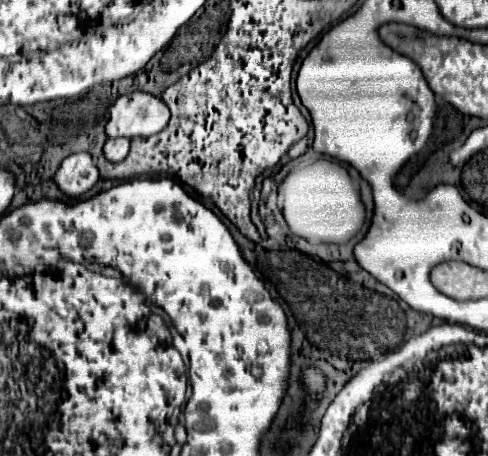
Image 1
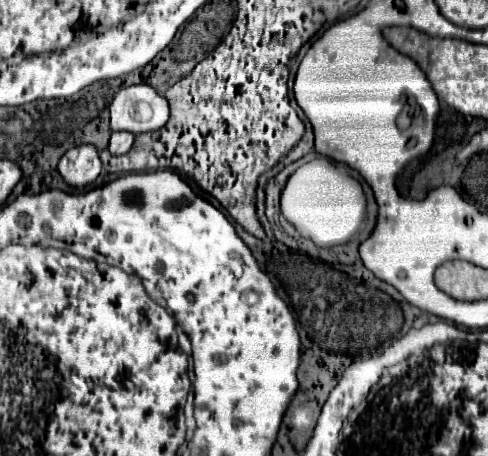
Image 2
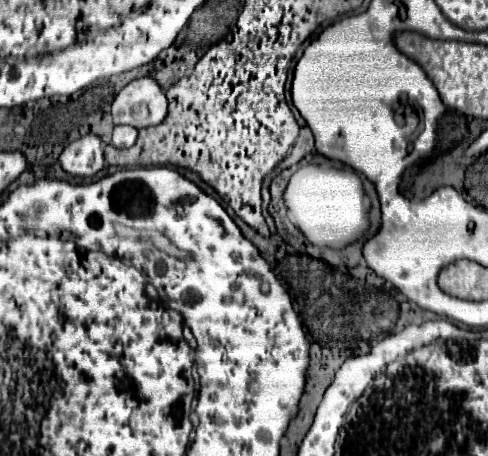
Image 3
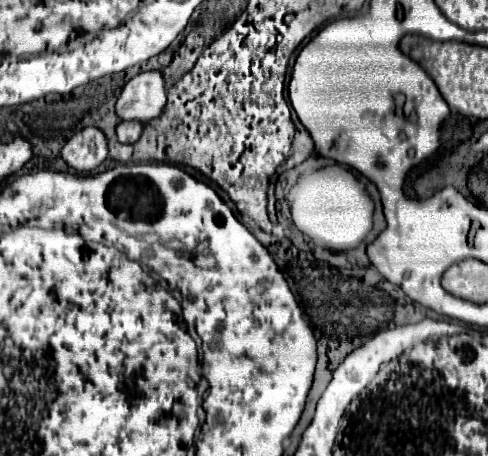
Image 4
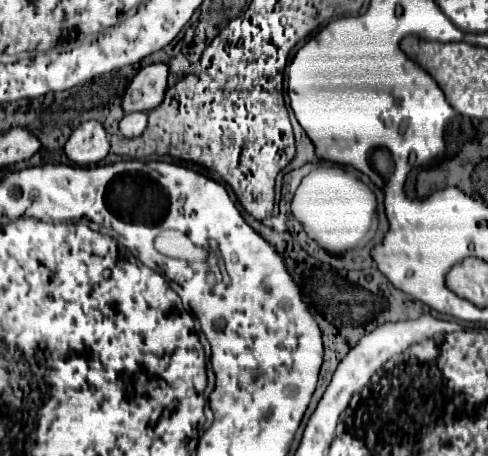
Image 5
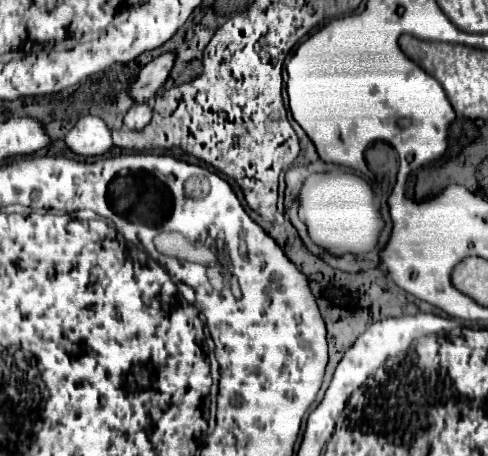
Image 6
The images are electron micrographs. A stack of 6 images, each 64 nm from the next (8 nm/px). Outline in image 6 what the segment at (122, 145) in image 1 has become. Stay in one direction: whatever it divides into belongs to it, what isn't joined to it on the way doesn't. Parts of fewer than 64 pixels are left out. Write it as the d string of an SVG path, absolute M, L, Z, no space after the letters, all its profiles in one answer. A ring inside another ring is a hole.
M134 104L124 118L124 126L144 128L150 120L152 120L152 106L150 104Z

